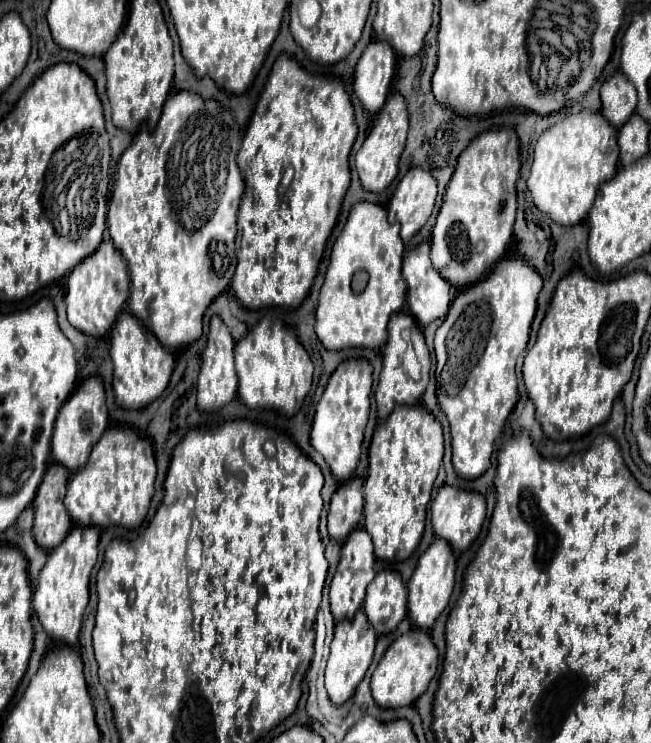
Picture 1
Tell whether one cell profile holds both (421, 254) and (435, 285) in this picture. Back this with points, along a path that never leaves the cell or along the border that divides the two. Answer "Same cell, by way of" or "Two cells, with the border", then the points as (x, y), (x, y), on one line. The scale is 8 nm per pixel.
Same cell, by way of (423, 278)

